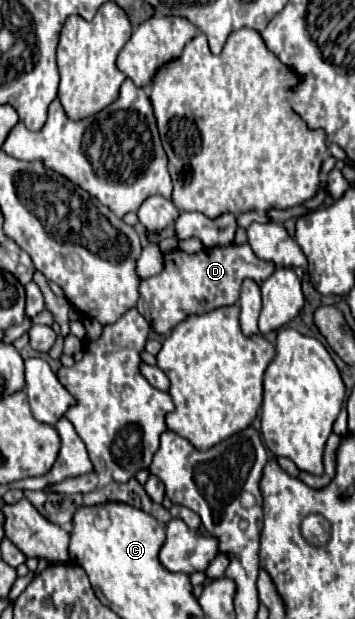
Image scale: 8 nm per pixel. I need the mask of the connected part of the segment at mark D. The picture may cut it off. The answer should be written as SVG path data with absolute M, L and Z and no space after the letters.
M249 244L203 248L197 254L187 254L175 248L165 254L163 270L141 282L137 310L151 324L153 332L169 336L187 316L199 316L223 306L233 306L239 300L243 280L255 280L261 284L273 270L275 264L257 258Z

